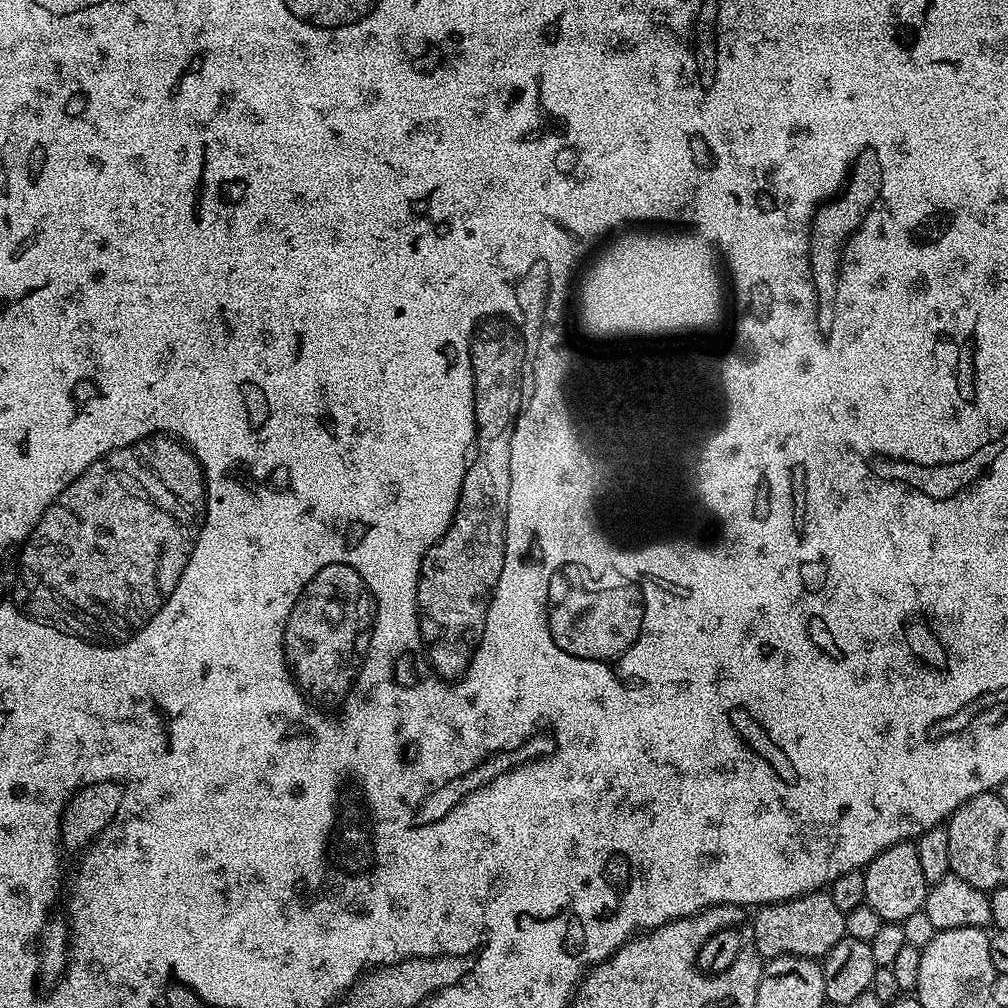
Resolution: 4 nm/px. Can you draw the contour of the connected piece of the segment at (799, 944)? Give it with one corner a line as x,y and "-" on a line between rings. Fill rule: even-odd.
817,890
807,892
805,896
795,896
792,900
778,900
774,904
765,904
755,909
756,917
752,920
752,940
756,943
755,955
765,961
773,960
775,956
806,956
823,958
826,953
846,935
844,931
845,912
834,906
831,891

